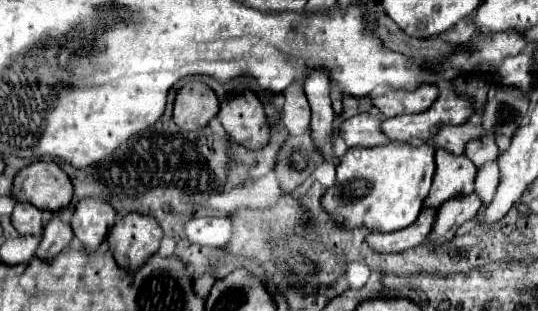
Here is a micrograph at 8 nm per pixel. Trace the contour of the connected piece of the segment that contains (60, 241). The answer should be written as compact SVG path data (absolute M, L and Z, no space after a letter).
M52 217L44 227L42 243L40 243L36 255L40 259L52 259L56 253L60 253L64 247L68 247L72 237L74 237L74 233L72 233L70 223L64 223L58 217Z

